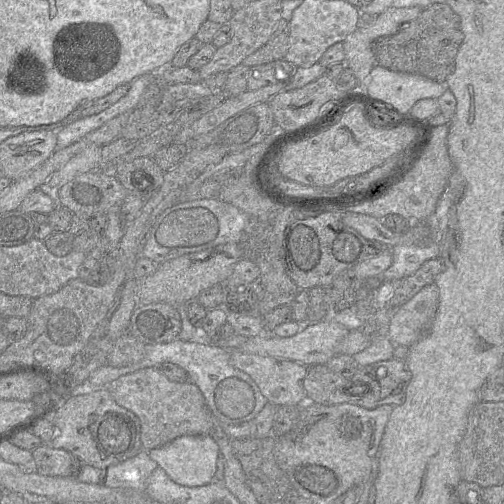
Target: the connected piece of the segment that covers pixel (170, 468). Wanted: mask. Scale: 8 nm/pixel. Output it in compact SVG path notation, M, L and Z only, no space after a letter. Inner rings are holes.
M211 435L181 436L162 447L148 451L148 454L176 484L199 487L212 482L217 468L219 447Z

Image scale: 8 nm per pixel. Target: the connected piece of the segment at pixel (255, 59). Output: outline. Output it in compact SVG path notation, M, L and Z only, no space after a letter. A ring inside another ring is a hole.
M281 19L275 26L275 30L269 41L256 52L248 56L244 65L248 68L283 60L289 49L289 22Z

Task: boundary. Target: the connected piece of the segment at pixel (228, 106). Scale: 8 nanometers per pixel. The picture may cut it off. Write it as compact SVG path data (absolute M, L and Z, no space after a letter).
M273 84L243 94L225 97L219 106L208 111L216 117L216 125L221 124L236 113L259 103L268 103L276 94L285 91L286 84Z

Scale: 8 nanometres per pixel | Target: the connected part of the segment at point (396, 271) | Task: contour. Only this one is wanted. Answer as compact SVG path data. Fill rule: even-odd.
M435 212L427 219L426 224L432 233L433 243L426 247L404 245L401 243L392 247L392 264L382 273L382 280L399 280L410 276L414 274L425 261L440 256L440 248L439 245L436 244Z

